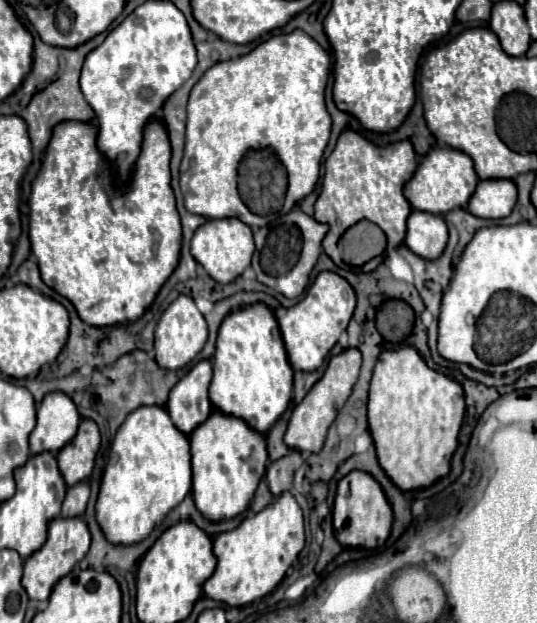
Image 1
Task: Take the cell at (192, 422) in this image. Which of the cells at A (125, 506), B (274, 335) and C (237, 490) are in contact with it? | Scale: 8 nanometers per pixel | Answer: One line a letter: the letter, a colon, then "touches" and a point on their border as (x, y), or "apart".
A: touches (175, 424)
B: touches (209, 385)
C: touches (201, 423)

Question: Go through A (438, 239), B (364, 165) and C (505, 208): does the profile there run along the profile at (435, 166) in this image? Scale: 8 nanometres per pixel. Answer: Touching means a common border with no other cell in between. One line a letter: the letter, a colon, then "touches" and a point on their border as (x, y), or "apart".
A: touches (428, 212)
B: touches (404, 192)
C: touches (472, 194)

